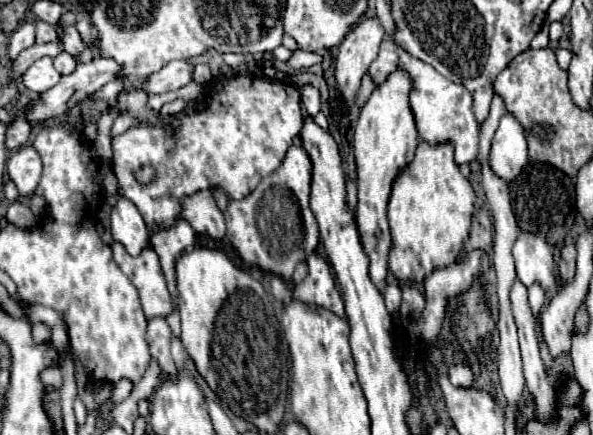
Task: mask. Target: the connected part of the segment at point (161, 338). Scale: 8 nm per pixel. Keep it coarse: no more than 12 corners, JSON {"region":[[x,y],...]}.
{"region":[[166,319],[148,321],[150,353],[164,377],[176,375],[170,359],[172,331]]}

